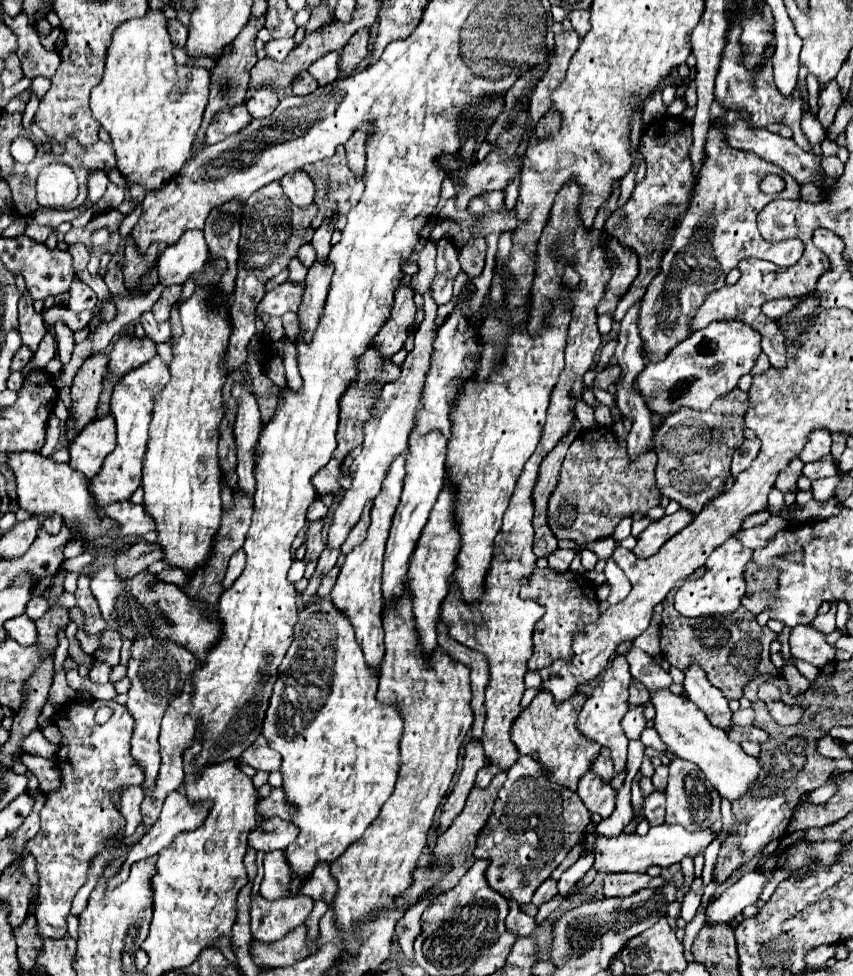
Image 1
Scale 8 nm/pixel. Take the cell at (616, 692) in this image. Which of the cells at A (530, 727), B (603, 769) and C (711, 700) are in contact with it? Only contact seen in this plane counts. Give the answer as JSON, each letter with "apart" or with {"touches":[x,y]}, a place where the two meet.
{"A":{"touches":[580,731]},"B":{"touches":[610,757]},"C":"apart"}

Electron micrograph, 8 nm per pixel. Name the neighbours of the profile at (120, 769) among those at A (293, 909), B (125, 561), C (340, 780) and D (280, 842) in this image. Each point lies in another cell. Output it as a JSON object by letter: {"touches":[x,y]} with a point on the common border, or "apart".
{"A":"apart","B":"apart","C":"apart","D":"apart"}

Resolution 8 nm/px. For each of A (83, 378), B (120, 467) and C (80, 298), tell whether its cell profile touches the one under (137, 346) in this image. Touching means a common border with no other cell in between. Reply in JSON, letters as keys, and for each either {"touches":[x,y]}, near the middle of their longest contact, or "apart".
{"A":{"touches":[107,363]},"B":{"touches":[137,367]},"C":"apart"}

